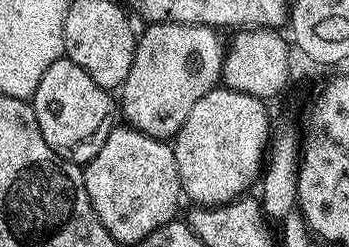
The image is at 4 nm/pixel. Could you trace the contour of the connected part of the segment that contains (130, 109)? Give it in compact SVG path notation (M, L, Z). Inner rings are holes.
M154 22L147 29L145 34L139 35L134 64L122 87L122 118L132 129L149 134L152 138L172 140L182 128L186 116L190 116L190 108L194 108L194 104L198 104L198 100L202 100L202 96L209 94L221 81L226 54L223 49L220 51L220 42L212 35L215 33L203 24Z

